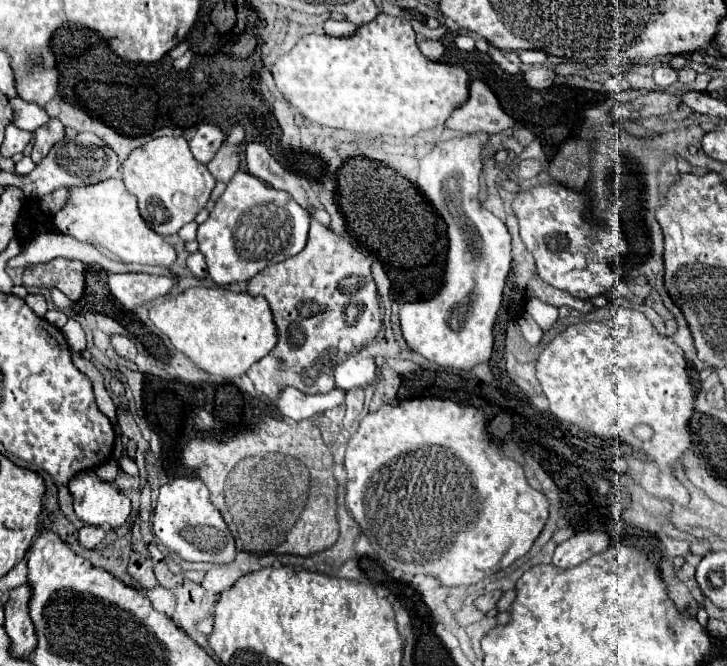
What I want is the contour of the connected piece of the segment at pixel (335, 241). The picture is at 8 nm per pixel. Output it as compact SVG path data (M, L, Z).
M312 222L308 244L298 256L292 256L282 264L270 264L270 268L264 268L258 272L258 276L254 276L254 280L248 282L248 294L260 294L268 300L278 330L278 342L272 352L252 364L248 370L248 378L258 392L266 394L268 398L276 398L286 386L294 386L310 394L324 394L334 388L334 368L356 350L370 344L382 328L382 308L370 276L372 260L374 256L354 240L336 236L326 226Z

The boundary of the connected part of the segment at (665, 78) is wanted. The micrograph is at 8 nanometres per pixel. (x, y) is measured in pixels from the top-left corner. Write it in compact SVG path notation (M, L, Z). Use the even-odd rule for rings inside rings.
M658 66L652 74L652 80L658 90L666 90L678 82L678 76L676 76L676 70L672 70L670 66Z

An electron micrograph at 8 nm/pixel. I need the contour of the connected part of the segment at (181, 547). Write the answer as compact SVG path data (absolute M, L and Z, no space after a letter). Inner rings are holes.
M197 477L174 478L160 488L152 528L156 538L186 562L232 564L236 558L234 538L220 512L212 506L208 488Z

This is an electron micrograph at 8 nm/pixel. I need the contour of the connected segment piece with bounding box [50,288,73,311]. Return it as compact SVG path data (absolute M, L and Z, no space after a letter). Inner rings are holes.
M52 288L50 293L54 305L58 307L57 309L63 311L72 306L73 302L67 298L60 290Z

